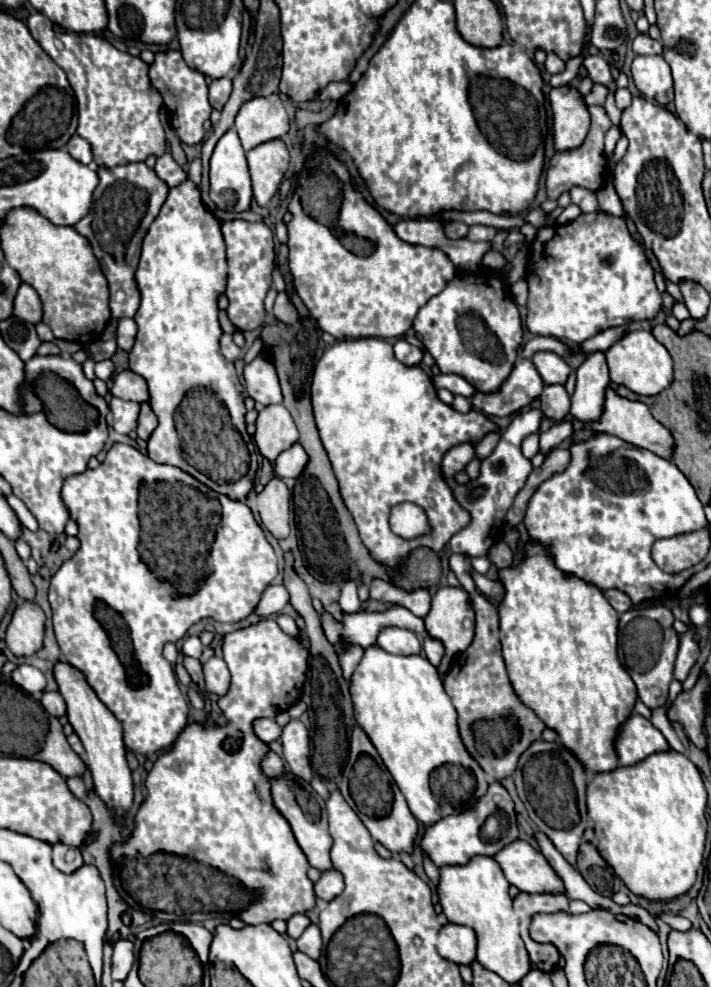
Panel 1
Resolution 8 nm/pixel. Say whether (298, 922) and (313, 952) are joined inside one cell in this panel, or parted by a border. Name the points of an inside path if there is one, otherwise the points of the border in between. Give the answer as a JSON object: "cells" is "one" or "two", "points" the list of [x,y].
{"cells":"two","points":[[293,941],[295,939],[298,939],[304,933],[304,930],[311,923]]}

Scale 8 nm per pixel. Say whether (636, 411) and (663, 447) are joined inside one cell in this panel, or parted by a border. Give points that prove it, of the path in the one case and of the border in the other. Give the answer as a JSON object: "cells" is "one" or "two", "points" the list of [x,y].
{"cells":"one","points":[[664,446]]}

